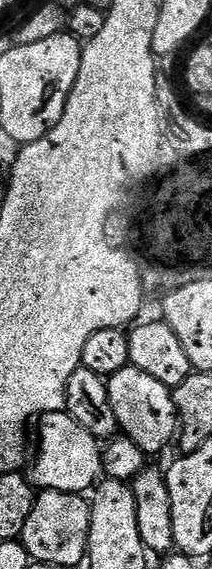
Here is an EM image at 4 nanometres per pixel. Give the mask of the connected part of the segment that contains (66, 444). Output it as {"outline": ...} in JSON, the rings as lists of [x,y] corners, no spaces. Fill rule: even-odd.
{"outline":[[[62,419],[46,423],[39,429],[38,452],[34,455],[34,468],[28,472],[29,482],[39,492],[59,491],[65,495],[78,495],[86,490],[89,492],[103,474],[102,451],[94,444],[97,443],[95,436],[73,422]]]}

